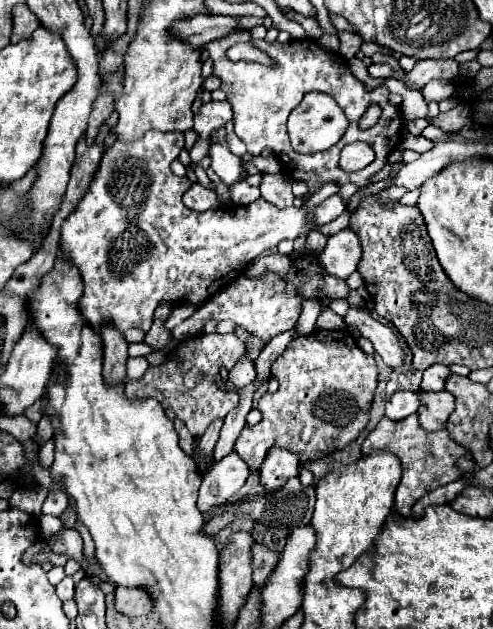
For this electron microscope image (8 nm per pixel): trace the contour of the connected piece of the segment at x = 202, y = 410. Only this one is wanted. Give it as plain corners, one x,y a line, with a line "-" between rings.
198,334
198,336
192,336
186,342
182,342
174,352
170,352
168,360
164,360
158,366
150,366
142,380
138,380
138,382
128,380
126,382
126,398
128,400
138,400
138,398
140,400
144,400
144,398
160,400
162,408
172,408
176,418
180,418
188,426
192,436
202,436
202,432
206,432
206,428
214,420
224,418
232,408
238,406
238,394
228,394
228,392
220,390
216,376
220,374
222,368
230,370
242,354
244,354
244,342
236,334

